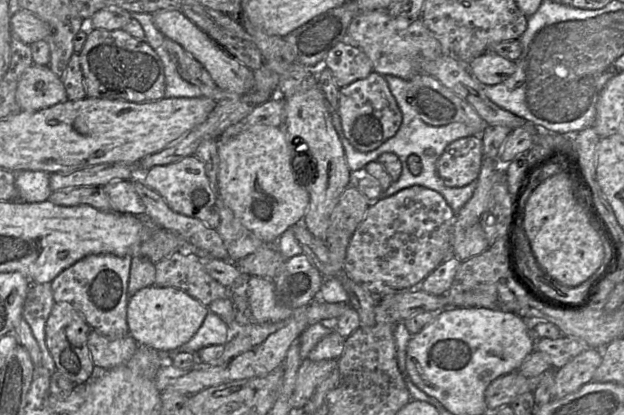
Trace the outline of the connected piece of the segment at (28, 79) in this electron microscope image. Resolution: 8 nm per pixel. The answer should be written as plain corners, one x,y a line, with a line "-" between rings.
31,65
23,73
16,90
16,101
23,111
34,112
66,101
62,78
48,66

